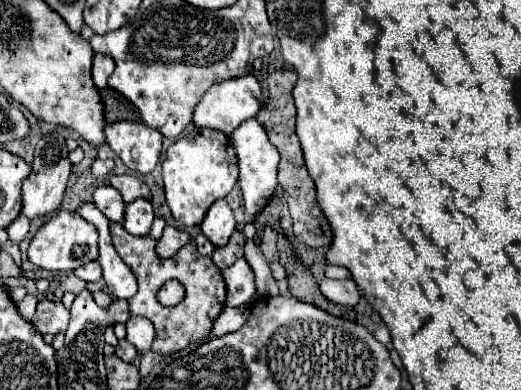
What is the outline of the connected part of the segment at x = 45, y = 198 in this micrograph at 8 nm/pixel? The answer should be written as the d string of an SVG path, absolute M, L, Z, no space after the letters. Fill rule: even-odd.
M46 134L44 142L36 144L32 174L22 184L22 214L28 220L50 216L60 208L70 170L72 170L72 164L68 160L68 150L66 150L64 138L60 134Z

